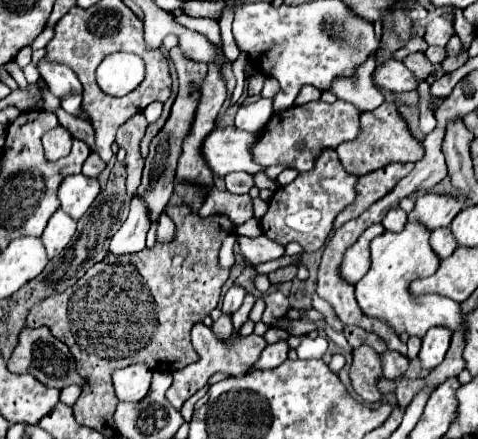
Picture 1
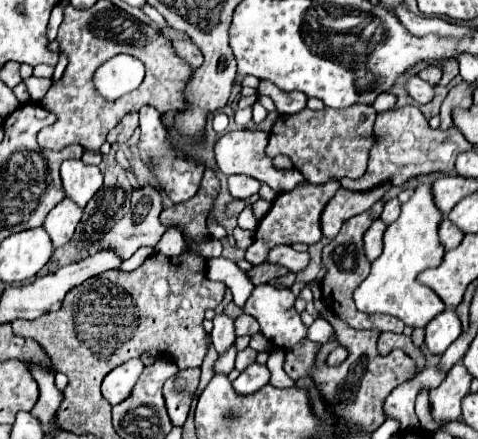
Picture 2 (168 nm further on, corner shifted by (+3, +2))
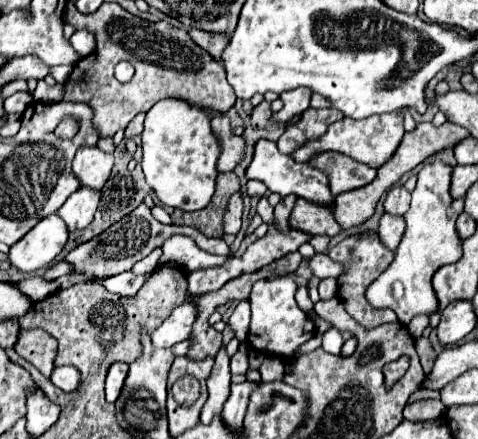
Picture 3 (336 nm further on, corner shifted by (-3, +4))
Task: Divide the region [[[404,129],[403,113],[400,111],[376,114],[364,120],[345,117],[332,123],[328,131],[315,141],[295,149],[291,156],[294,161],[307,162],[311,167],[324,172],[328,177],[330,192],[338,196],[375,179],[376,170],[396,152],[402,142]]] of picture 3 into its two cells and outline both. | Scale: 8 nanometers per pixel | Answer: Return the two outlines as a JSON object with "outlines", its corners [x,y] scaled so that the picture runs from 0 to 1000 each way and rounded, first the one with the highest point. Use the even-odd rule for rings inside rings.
{"outlines":[[[[837,253],[787,260],[762,273],[722,267],[713,276],[695,280],[684,294],[686,298],[659,321],[644,323],[626,335],[626,339],[617,339],[609,355],[615,367],[640,371],[659,349],[680,344],[718,346],[738,358],[738,362],[768,371],[768,376],[780,378],[785,387],[791,387],[801,369],[810,367],[810,360],[828,346],[828,337],[841,323],[843,308],[847,308],[845,294],[843,257]]],[[[680,344],[659,349],[642,371],[682,396],[690,437],[701,446],[768,421],[785,408],[787,396],[780,378],[738,362],[738,358],[718,346]]]]}

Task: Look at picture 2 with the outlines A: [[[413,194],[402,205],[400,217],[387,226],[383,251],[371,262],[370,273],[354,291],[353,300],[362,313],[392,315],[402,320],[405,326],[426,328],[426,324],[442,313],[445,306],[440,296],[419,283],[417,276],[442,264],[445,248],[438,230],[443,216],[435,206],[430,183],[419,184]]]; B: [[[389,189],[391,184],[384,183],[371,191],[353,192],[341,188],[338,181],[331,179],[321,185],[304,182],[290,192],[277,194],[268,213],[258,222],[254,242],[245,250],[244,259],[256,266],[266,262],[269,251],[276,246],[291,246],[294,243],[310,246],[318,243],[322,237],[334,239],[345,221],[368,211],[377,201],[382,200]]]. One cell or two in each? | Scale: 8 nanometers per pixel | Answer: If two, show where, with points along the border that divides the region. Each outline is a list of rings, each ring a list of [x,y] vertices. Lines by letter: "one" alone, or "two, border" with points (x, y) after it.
A: one
B: two, border (341, 188), (322, 207), (320, 230), (323, 236)

